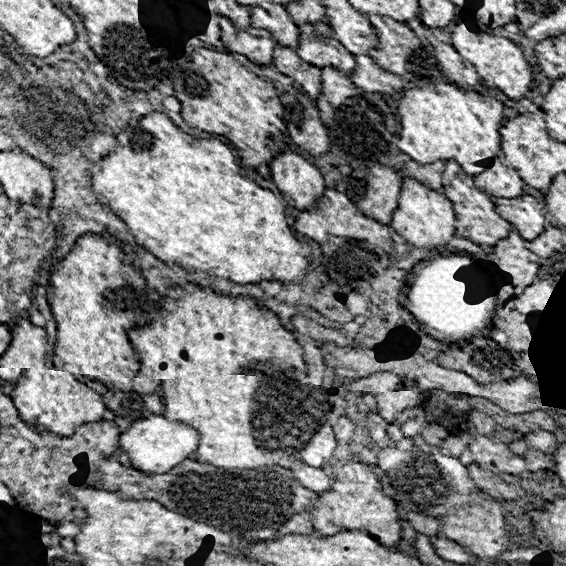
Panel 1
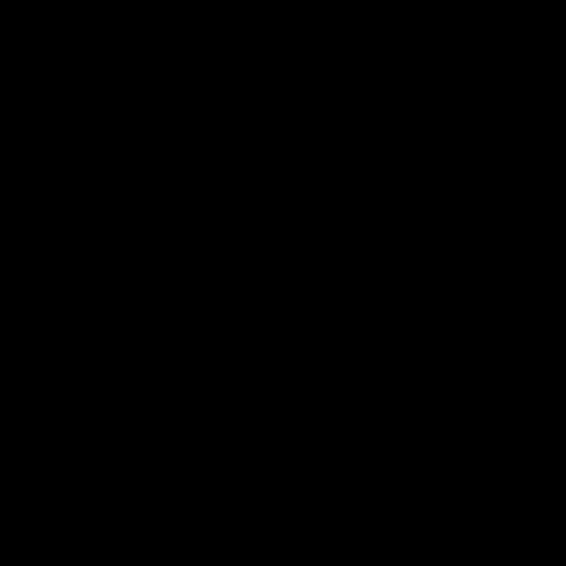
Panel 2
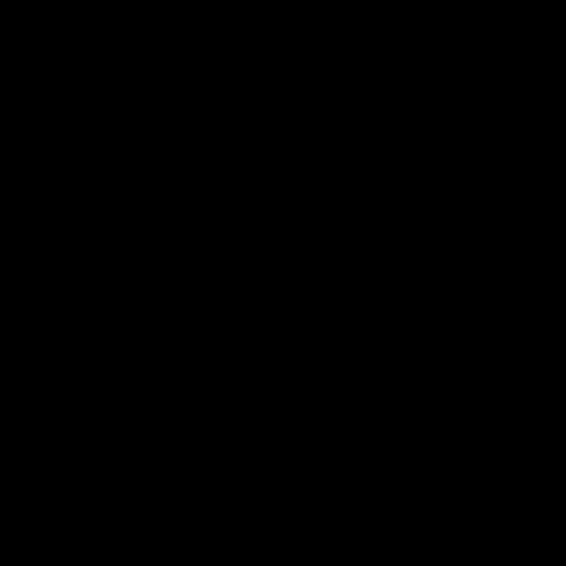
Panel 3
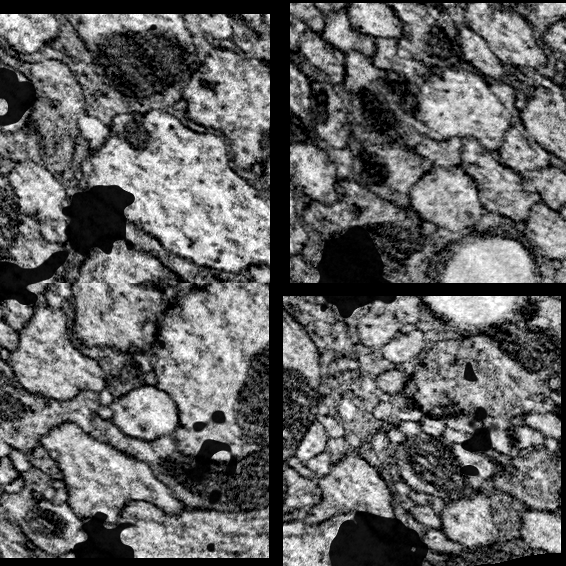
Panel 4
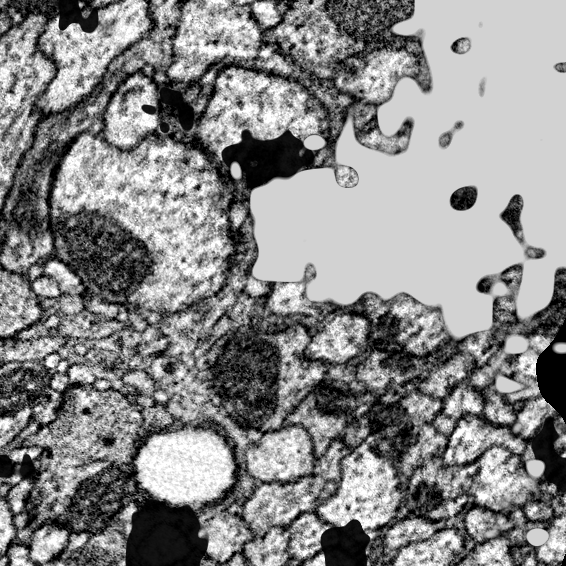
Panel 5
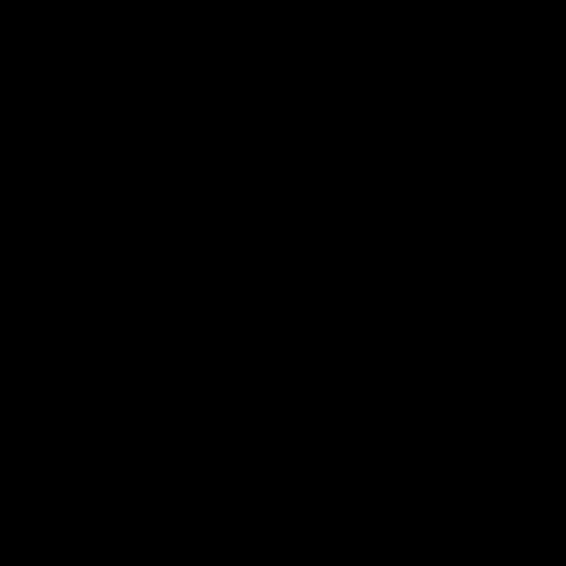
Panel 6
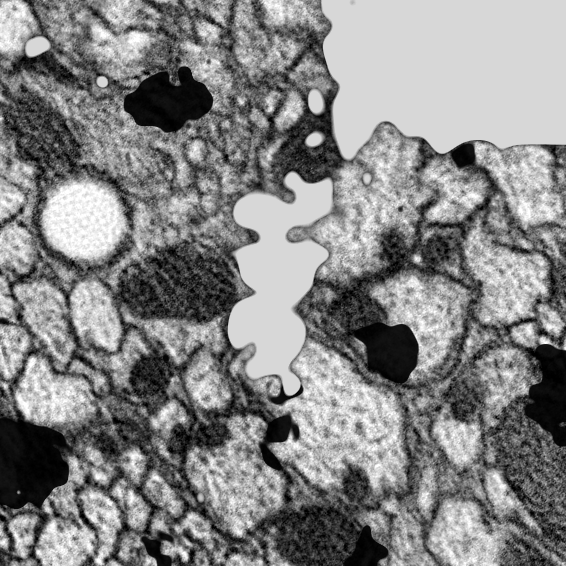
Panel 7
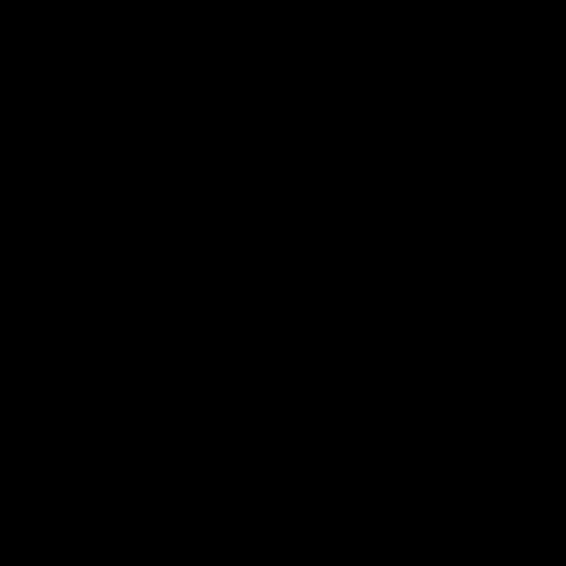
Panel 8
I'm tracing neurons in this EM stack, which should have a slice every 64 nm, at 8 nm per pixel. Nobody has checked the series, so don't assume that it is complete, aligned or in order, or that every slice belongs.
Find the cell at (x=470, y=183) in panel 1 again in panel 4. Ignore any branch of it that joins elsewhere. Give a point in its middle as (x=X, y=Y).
(x=501, y=194)

